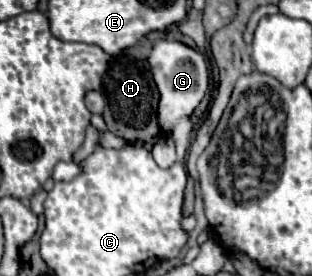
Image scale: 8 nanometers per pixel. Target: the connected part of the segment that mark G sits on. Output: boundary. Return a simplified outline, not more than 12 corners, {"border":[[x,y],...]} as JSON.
{"border":[[157,40],[147,58],[171,134],[209,90],[201,52]]}

